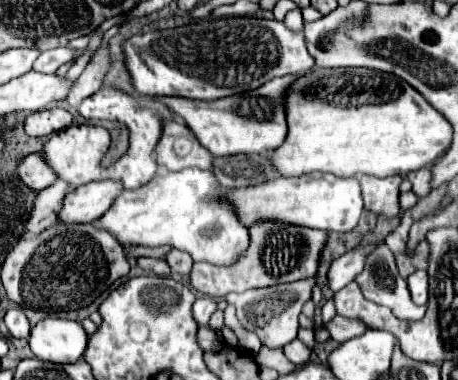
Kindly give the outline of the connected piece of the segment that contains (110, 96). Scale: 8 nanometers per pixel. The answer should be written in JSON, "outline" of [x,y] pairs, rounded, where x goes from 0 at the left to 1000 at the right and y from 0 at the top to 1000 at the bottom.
{"outline":[[[225,226],[216,242],[207,242],[203,253],[186,258],[177,268],[172,300],[186,316],[260,316],[260,321],[273,321],[282,337],[282,363],[286,363],[277,411],[264,411],[264,421],[255,421],[238,442],[216,437],[212,453],[203,453],[203,468],[194,468],[194,474],[225,474],[225,468],[264,474],[277,500],[290,500],[290,495],[321,484],[338,463],[343,421],[334,416],[334,395],[352,363],[356,321],[382,316],[382,300],[373,289],[365,289],[365,279],[356,268],[343,268],[334,258],[303,258],[303,253],[277,247],[255,226]]]}

